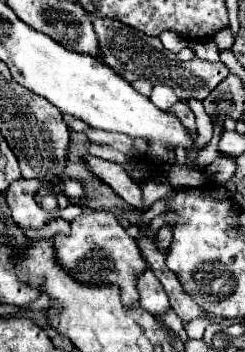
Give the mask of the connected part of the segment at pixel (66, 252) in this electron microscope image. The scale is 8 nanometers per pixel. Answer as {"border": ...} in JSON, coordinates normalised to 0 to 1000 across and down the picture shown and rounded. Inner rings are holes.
{"border":[[[339,602],[290,631],[282,665],[233,665],[216,682],[241,750],[314,795],[355,807],[478,807],[494,818],[510,869],[567,858],[551,801],[559,784],[600,761],[600,750],[567,716],[559,688],[510,659],[461,602]]]}

